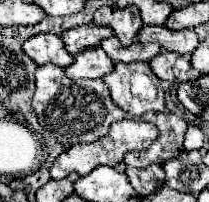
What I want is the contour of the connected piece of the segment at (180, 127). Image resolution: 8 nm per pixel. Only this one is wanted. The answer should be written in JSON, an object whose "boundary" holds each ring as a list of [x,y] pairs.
{"boundary":[[[148,112],[142,114],[140,120],[154,124],[158,128],[160,138],[148,150],[128,152],[126,156],[128,166],[146,168],[150,164],[164,164],[182,152],[182,142],[188,124],[180,116],[166,114],[166,112]]]}

